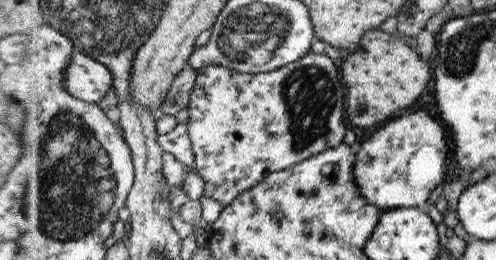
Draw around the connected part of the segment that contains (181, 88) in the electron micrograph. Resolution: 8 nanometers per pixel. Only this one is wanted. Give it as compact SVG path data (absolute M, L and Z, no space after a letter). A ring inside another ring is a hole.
M189 66L188 69L183 70L172 86L168 100L162 105L161 114L177 116L182 109L187 109L198 86L198 78L200 78L200 69Z

